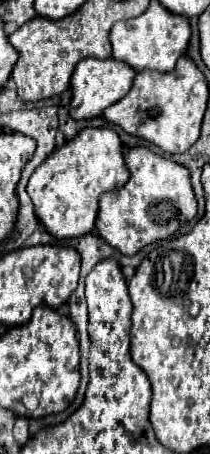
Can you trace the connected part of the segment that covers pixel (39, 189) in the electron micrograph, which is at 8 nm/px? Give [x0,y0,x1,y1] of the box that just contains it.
[26,128,128,238]

